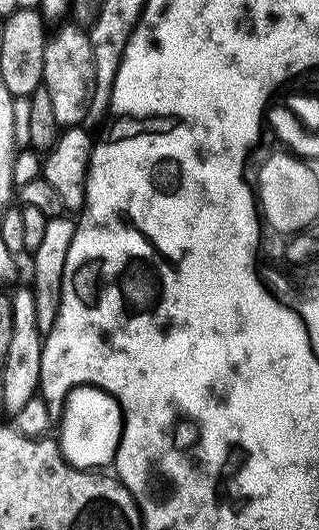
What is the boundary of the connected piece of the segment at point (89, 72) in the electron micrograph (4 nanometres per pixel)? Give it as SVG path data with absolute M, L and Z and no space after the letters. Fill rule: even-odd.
M67 24L58 34L53 33L46 44L43 86L49 89L54 114L60 128L79 126L88 114L88 105L96 93L96 65L92 39L87 29Z

